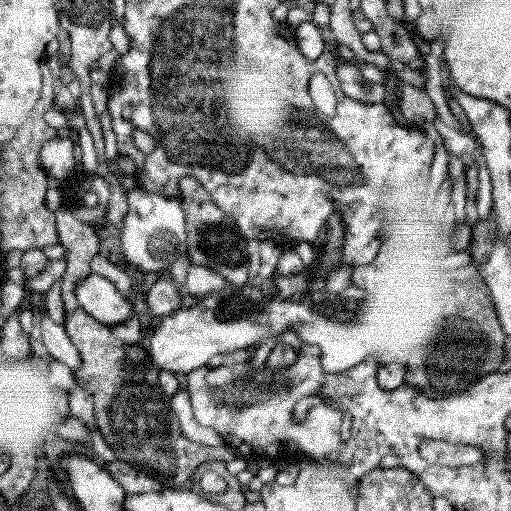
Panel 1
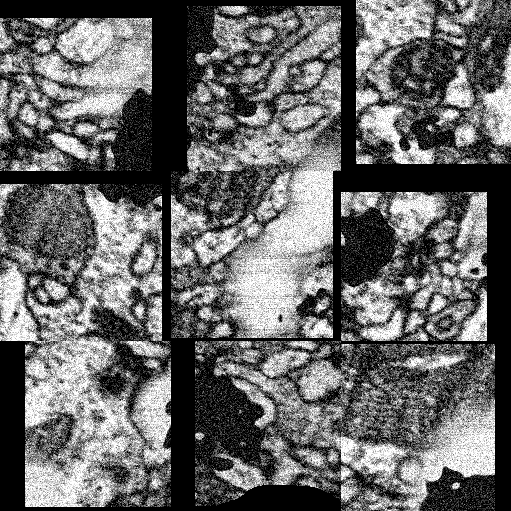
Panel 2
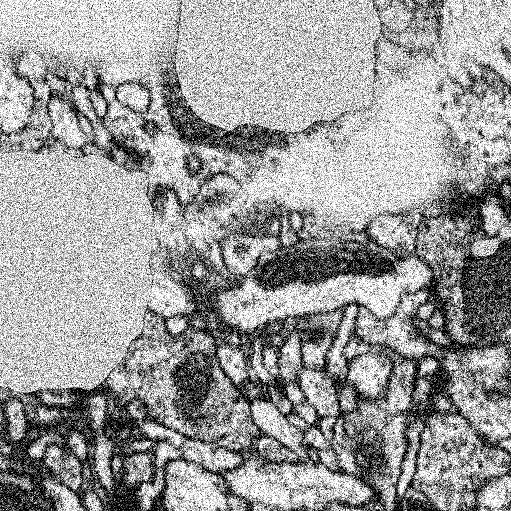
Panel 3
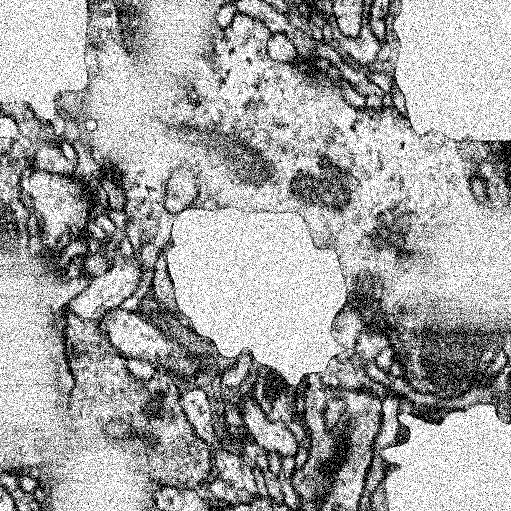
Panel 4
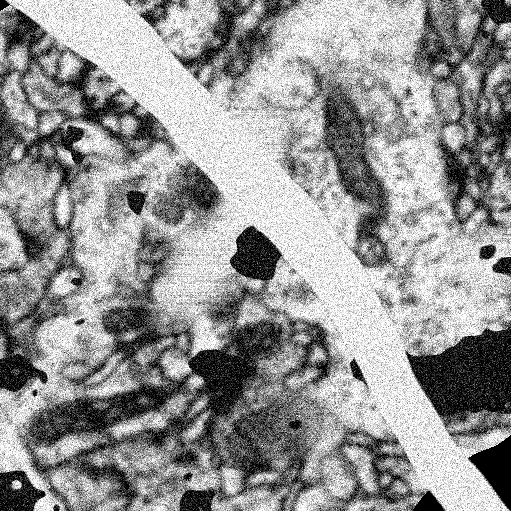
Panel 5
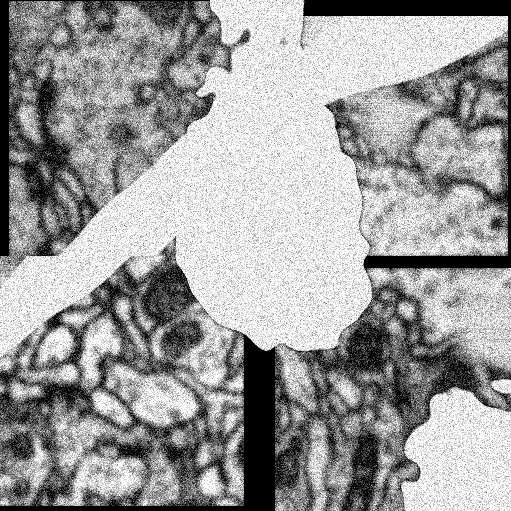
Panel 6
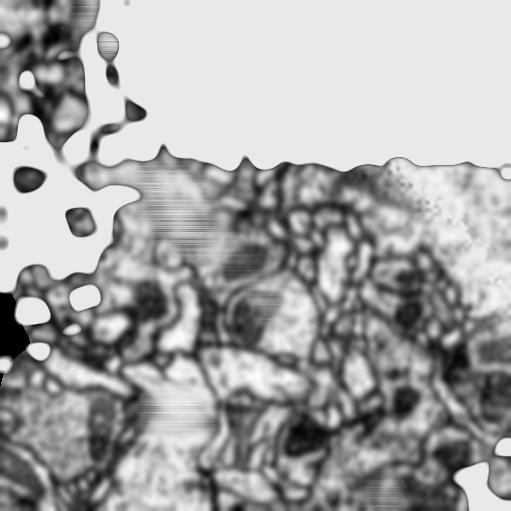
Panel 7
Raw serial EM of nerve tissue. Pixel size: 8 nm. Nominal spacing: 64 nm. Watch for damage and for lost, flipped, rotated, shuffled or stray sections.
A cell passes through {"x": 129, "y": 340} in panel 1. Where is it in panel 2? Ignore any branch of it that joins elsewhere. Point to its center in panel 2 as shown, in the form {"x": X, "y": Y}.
{"x": 124, "y": 27}

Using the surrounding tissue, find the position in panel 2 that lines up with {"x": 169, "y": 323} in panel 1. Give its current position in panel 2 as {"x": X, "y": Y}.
{"x": 489, "y": 132}

